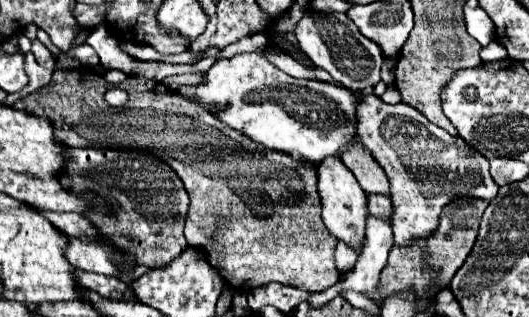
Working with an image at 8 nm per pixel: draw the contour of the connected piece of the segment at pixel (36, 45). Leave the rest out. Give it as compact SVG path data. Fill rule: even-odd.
M33 40L31 52L33 52L33 56L35 56L35 60L37 60L39 66L43 66L43 68L47 68L47 70L57 70L57 68L59 68L57 62L53 60L53 56L49 54L47 47L43 46L39 40Z

